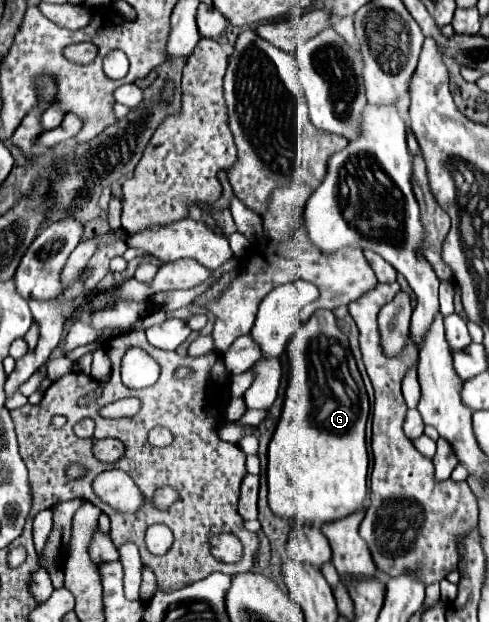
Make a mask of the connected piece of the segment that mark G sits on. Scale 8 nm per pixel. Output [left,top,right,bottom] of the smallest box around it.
[268,310,370,526]

